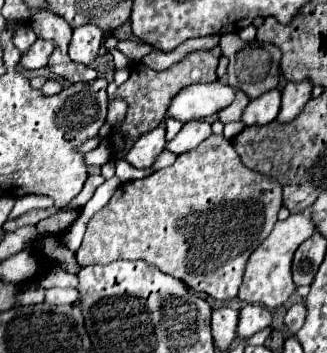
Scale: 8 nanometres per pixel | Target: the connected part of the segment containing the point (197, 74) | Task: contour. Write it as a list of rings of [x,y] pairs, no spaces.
[[[214,47],[214,49],[208,49],[208,51],[192,51],[182,61],[174,63],[172,67],[168,67],[164,71],[154,71],[154,69],[142,65],[142,63],[132,65],[130,79],[124,85],[120,85],[118,91],[116,91],[118,97],[126,99],[128,113],[126,113],[126,119],[116,129],[112,129],[112,133],[110,133],[110,143],[114,147],[112,161],[126,157],[126,153],[132,149],[132,145],[144,133],[148,133],[150,129],[160,125],[160,121],[166,117],[166,109],[168,109],[172,97],[176,95],[176,91],[180,91],[182,87],[188,87],[192,83],[212,83],[212,81],[216,81],[218,79],[216,77],[216,67],[218,67],[220,55],[222,55],[220,47]]]

